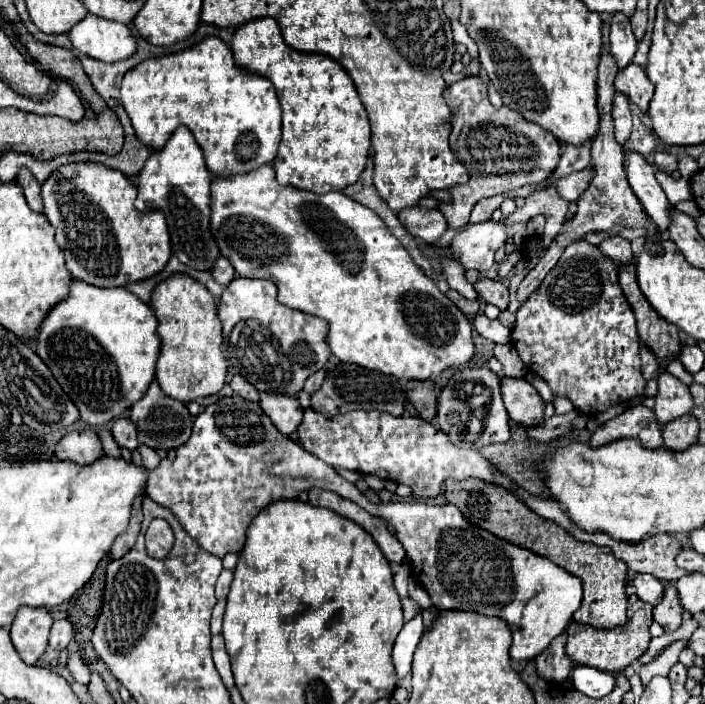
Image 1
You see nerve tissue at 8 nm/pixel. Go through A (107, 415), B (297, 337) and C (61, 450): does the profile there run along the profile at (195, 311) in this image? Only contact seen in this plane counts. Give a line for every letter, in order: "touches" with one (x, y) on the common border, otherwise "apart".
A: touches (158, 338)
B: touches (222, 334)
C: apart

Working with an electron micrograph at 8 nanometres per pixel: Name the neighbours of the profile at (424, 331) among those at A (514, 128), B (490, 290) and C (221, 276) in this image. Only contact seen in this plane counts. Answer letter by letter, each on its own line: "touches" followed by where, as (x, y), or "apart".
A: apart
B: apart
C: touches (230, 262)

